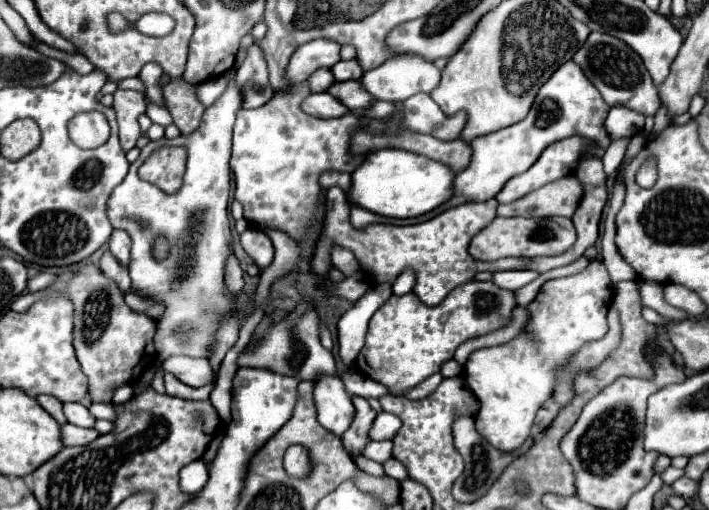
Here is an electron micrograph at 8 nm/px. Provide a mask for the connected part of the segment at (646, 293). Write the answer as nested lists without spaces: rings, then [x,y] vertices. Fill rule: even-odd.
[[[637,280],[639,284],[639,292],[641,292],[641,302],[643,306],[653,308],[657,314],[661,314],[665,320],[681,320],[681,318],[687,318],[687,312],[683,312],[681,308],[675,308],[671,304],[665,302],[665,296],[663,296],[663,286],[655,280]]]

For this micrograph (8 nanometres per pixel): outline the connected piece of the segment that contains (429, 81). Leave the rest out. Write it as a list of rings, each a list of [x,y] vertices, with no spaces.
[[[405,54],[405,56],[393,56],[387,62],[383,62],[379,68],[373,68],[363,74],[363,88],[369,92],[375,100],[385,100],[385,102],[405,102],[409,96],[419,94],[419,92],[431,92],[441,78],[441,70],[437,70],[431,62],[417,58],[415,54]]]

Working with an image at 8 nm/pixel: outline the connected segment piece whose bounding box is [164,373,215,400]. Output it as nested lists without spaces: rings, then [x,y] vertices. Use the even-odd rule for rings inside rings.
[[[165,373],[164,385],[167,394],[171,396],[179,396],[179,398],[187,398],[187,400],[207,400],[211,390],[215,388],[215,382],[209,382],[203,388],[193,388],[180,382],[173,374]]]

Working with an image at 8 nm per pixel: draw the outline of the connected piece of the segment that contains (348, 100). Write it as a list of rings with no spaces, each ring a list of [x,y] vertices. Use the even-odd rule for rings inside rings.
[[[355,80],[335,82],[335,84],[331,84],[331,88],[327,92],[333,98],[337,98],[343,106],[347,106],[349,110],[363,110],[363,108],[371,106],[371,98],[367,98],[367,94],[363,94],[363,90],[359,90],[359,82],[355,82]]]

